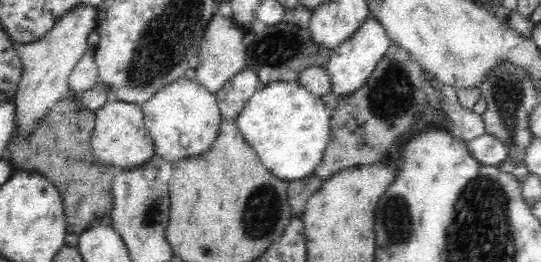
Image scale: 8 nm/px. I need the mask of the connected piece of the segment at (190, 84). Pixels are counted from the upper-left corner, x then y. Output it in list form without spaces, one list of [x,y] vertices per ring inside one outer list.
[[[182,77],[159,90],[149,102],[140,105],[145,127],[152,137],[155,153],[171,163],[206,154],[219,137],[222,116],[214,94],[204,90],[196,79]]]

